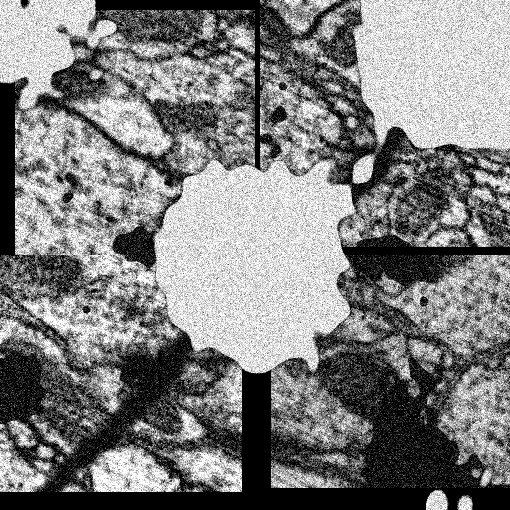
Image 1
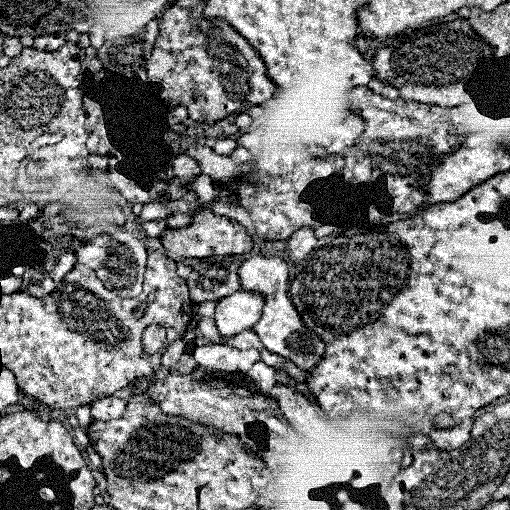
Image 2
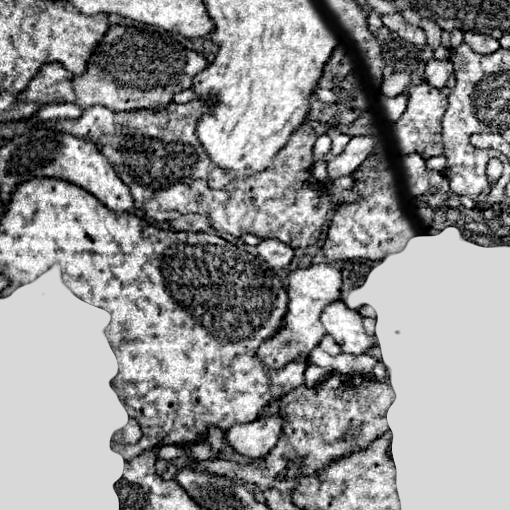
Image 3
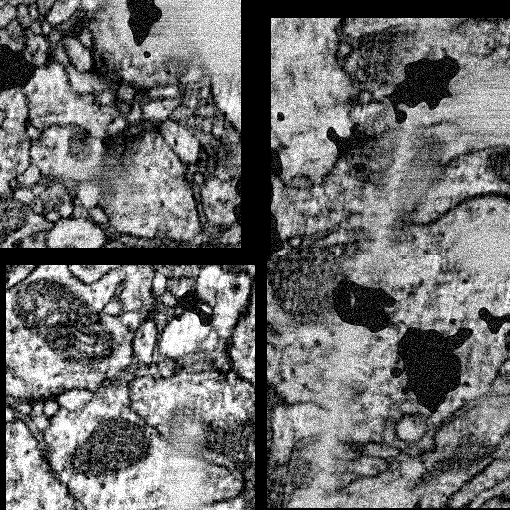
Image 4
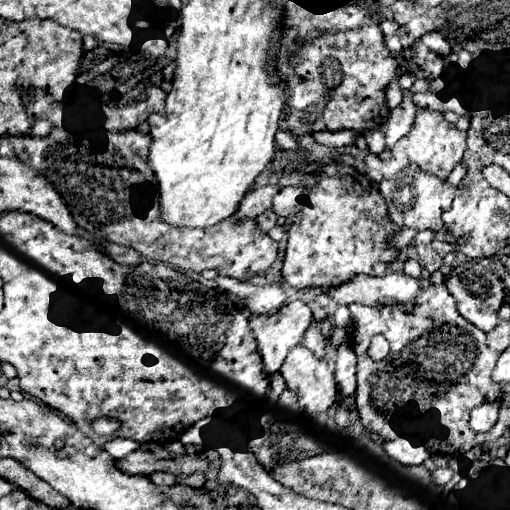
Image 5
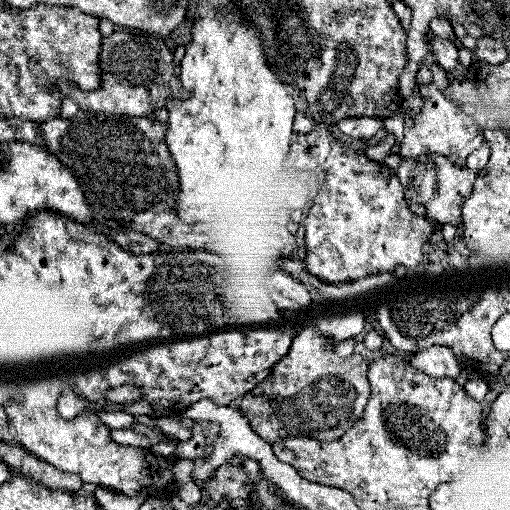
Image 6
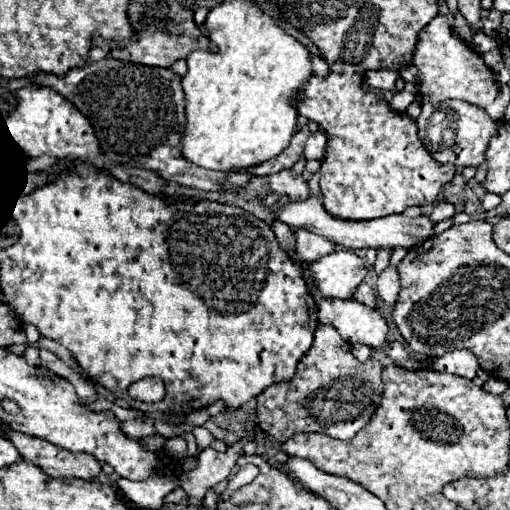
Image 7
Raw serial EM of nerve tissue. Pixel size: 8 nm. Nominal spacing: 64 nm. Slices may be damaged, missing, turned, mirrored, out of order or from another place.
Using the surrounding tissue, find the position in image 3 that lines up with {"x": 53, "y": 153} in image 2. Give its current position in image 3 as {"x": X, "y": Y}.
{"x": 479, "y": 155}

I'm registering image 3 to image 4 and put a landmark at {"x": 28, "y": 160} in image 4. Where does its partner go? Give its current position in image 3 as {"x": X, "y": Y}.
{"x": 449, "y": 184}

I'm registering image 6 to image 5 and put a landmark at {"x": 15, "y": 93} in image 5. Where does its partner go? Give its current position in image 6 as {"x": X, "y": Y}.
{"x": 33, "y": 79}

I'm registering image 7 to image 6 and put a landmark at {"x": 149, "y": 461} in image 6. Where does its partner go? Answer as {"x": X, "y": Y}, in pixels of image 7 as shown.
{"x": 165, "y": 457}

